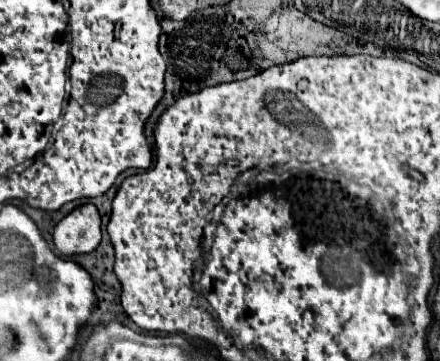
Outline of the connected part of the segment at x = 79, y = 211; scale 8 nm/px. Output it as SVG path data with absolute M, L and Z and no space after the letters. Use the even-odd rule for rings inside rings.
M93 203L75 207L55 225L53 241L61 255L93 251L101 241L101 217L97 207Z

